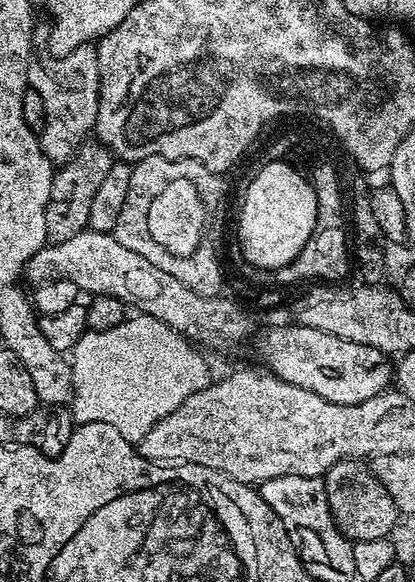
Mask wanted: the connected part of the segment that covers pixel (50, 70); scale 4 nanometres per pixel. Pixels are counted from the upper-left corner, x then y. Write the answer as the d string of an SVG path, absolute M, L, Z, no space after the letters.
M89 43L70 51L70 55L49 60L49 65L29 64L28 87L42 95L44 125L38 130L40 149L53 166L65 165L76 154L90 127L95 126L100 102L100 72L96 45Z

